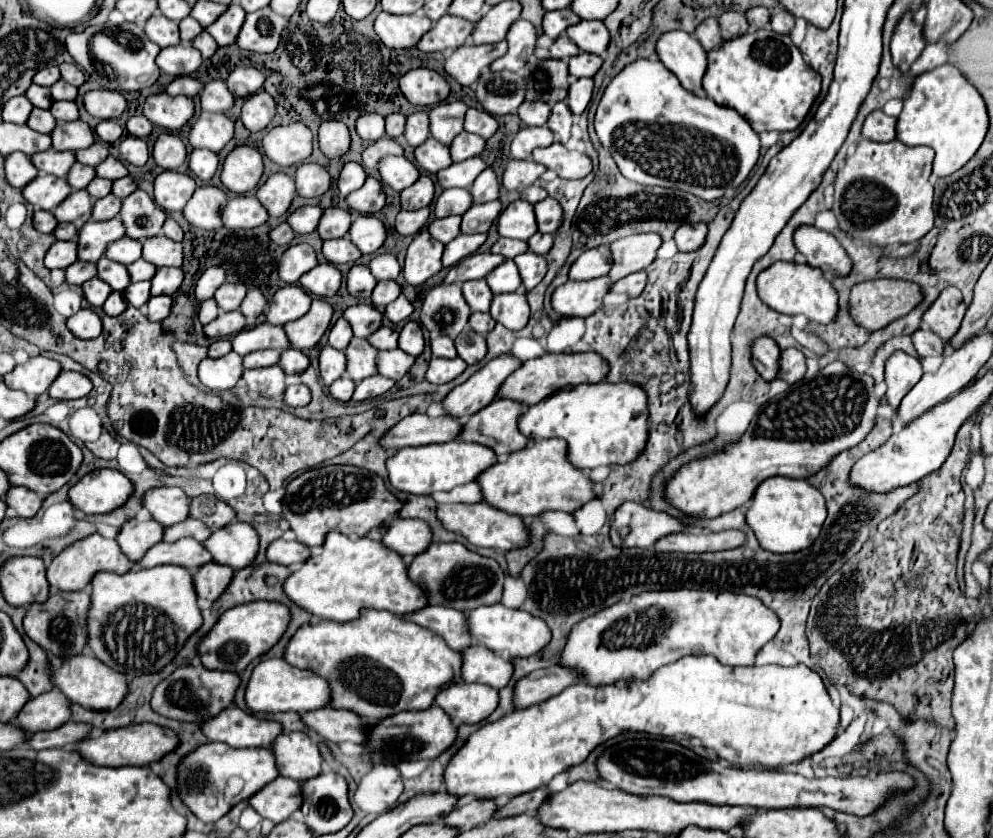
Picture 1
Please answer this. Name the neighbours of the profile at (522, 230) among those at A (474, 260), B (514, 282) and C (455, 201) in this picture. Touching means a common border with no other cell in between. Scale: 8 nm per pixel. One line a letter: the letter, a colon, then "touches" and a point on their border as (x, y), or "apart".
A: apart
B: apart
C: apart

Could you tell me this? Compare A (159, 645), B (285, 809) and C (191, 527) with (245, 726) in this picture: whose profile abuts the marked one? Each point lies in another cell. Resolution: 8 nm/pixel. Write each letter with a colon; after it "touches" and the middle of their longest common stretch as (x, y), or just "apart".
A: apart
B: apart
C: apart

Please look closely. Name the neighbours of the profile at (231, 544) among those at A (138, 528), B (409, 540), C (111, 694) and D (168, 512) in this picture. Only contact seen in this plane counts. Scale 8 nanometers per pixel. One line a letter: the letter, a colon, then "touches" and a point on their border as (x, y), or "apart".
A: apart
B: apart
C: apart
D: apart

